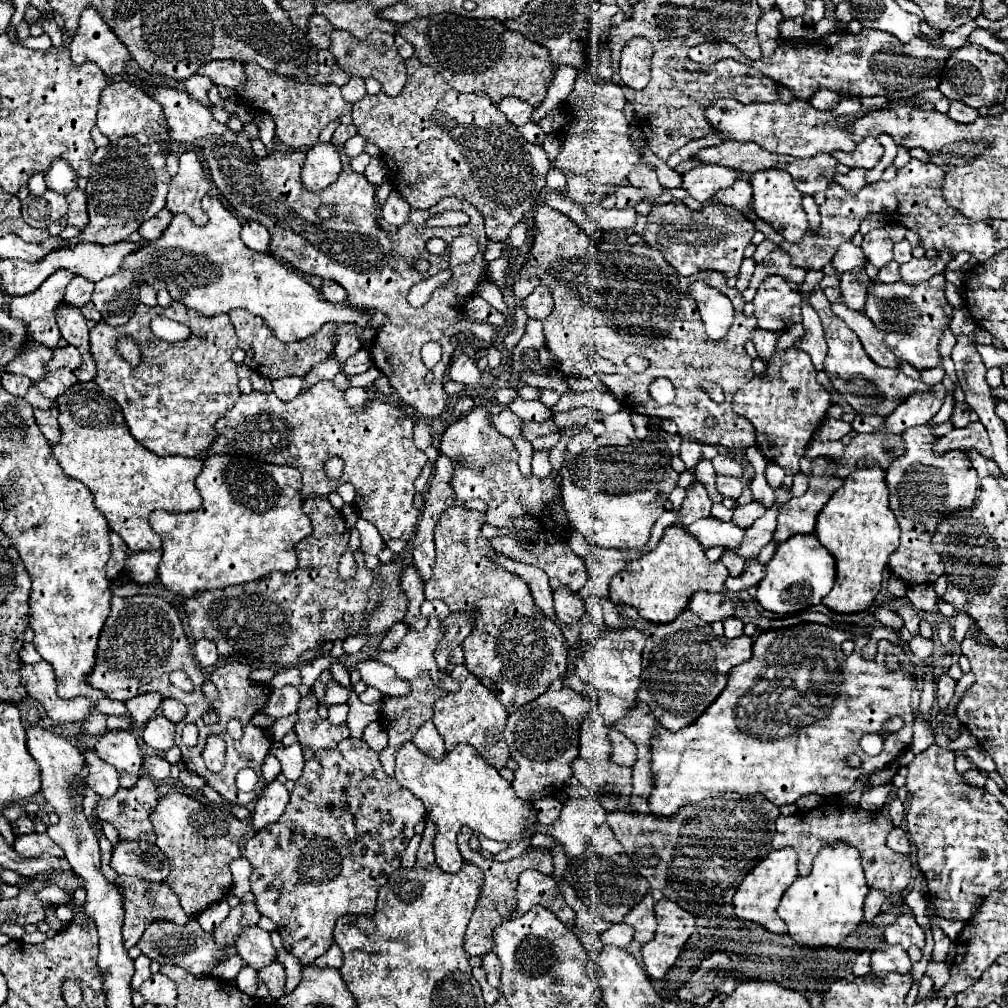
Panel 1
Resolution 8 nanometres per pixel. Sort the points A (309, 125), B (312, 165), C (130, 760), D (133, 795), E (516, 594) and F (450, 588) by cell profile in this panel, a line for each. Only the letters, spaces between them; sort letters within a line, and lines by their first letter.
A
B
C
D
E F

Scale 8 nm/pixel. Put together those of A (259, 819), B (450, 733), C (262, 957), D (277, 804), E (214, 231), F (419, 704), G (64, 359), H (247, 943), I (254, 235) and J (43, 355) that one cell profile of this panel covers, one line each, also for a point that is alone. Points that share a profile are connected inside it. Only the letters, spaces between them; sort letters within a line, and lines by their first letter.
A D
B
C H
E
F
G
I
J

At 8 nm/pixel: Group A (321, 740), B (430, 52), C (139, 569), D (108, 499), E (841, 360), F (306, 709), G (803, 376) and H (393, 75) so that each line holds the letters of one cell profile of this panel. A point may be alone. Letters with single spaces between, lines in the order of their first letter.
A F
B
C
D
E
G
H

